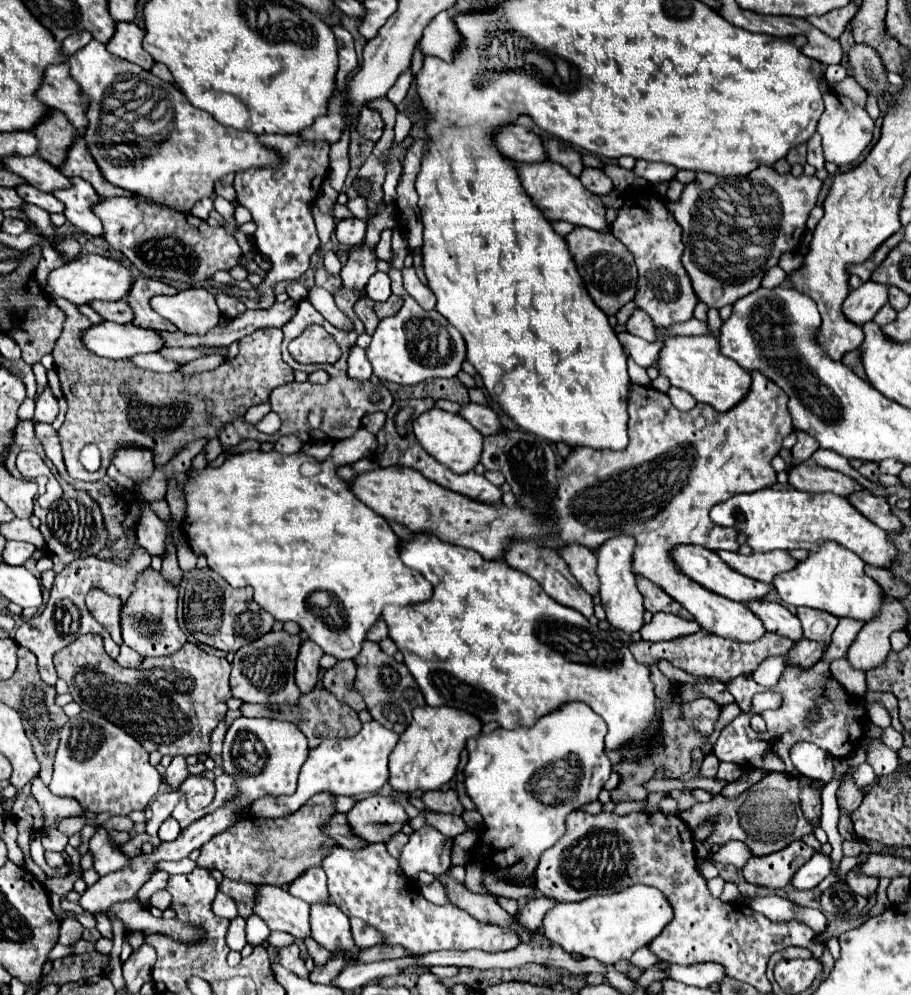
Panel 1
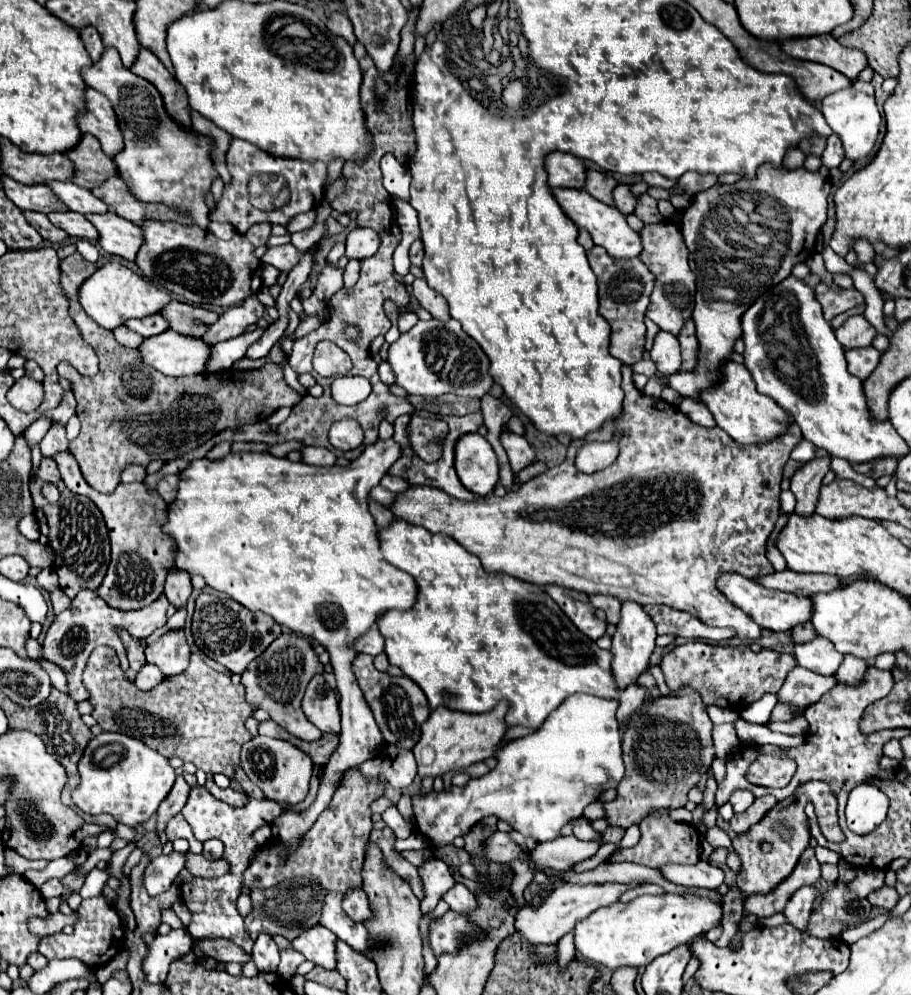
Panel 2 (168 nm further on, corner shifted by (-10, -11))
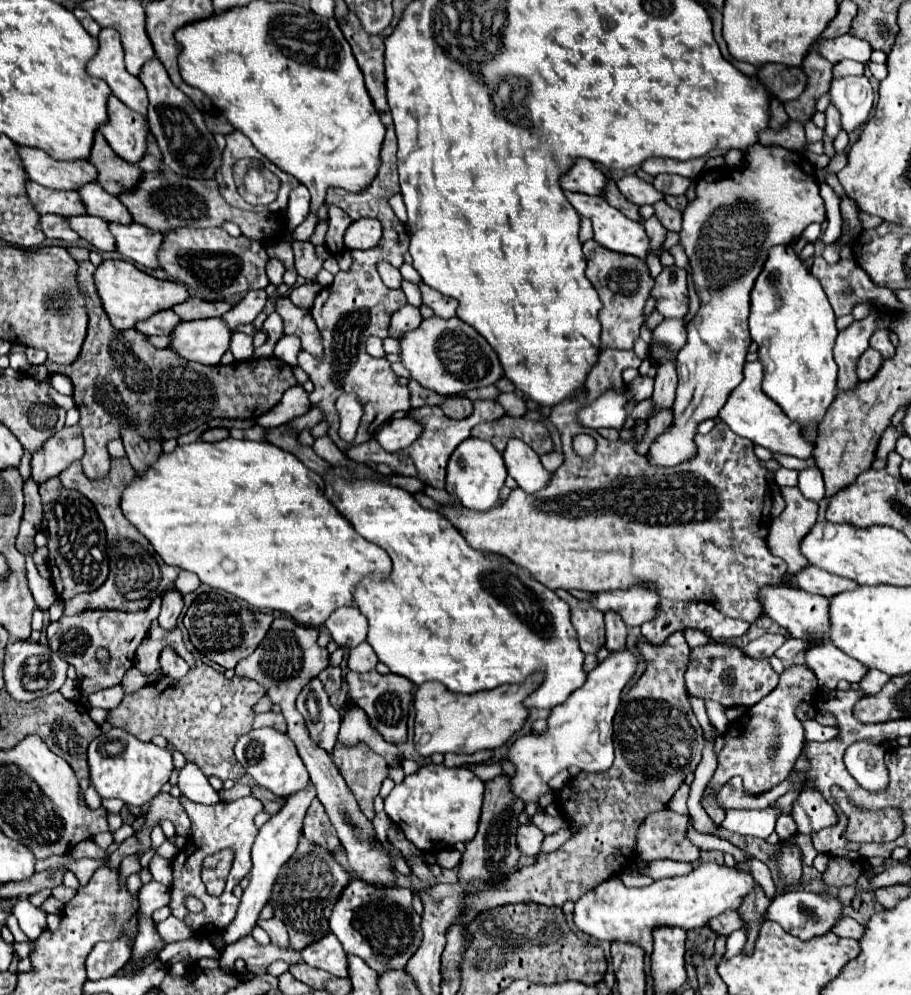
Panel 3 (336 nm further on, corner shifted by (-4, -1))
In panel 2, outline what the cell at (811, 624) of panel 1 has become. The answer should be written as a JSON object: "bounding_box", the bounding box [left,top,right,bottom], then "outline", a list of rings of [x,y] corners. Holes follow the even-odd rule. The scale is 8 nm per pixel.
{"bounding_box":[792,621,818,643],"outline":[[[806,621],[806,623],[796,625],[796,627],[792,629],[792,641],[794,641],[794,643],[806,643],[806,641],[812,641],[812,639],[816,639],[816,637],[818,637],[818,633],[816,633],[816,629],[812,627],[812,621]]]}

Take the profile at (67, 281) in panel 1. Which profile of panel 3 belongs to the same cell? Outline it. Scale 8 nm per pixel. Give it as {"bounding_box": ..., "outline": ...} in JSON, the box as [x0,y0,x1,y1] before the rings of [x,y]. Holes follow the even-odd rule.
{"bounding_box":[96,259,190,329],"outline":[[[108,259],[104,261],[96,273],[96,287],[102,299],[102,305],[110,317],[110,323],[116,329],[134,329],[138,321],[144,321],[148,317],[152,317],[158,311],[164,309],[172,309],[174,305],[180,305],[184,301],[190,299],[188,289],[182,283],[174,283],[174,281],[162,281],[156,279],[152,275],[146,275],[144,271],[136,269],[132,263],[128,261],[120,261],[120,259]]]}

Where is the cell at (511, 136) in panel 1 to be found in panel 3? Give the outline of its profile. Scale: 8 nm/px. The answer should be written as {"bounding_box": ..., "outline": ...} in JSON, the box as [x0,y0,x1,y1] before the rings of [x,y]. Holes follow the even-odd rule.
{"bounding_box":[560,159,608,195],"outline":[[[578,159],[576,165],[560,179],[562,189],[586,193],[586,195],[602,195],[608,185],[608,177],[596,169],[596,165],[588,159]]]}

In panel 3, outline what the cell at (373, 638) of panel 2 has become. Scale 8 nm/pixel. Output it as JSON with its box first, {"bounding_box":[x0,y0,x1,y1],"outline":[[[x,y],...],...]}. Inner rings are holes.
{"bounding_box":[324,607,368,647],"outline":[[[340,607],[336,609],[324,623],[328,631],[332,633],[332,639],[340,647],[358,647],[362,641],[366,641],[368,635],[368,621],[362,617],[362,613],[356,607]]]}

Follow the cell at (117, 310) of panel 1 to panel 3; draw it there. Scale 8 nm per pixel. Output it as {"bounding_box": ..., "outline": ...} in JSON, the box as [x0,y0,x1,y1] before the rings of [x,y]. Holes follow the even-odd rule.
{"bounding_box":[136,309,182,335],"outline":[[[166,309],[154,317],[148,317],[146,321],[140,321],[136,329],[144,335],[170,335],[178,323],[182,323],[182,319],[172,309]]]}

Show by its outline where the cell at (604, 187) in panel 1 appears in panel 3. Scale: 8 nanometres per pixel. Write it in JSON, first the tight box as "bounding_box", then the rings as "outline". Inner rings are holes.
{"bounding_box":[616,175,664,207],"outline":[[[626,175],[616,185],[622,191],[622,195],[628,201],[634,201],[634,205],[638,205],[638,207],[640,205],[654,205],[656,201],[664,199],[664,193],[660,193],[652,183],[646,183],[636,175]]]}

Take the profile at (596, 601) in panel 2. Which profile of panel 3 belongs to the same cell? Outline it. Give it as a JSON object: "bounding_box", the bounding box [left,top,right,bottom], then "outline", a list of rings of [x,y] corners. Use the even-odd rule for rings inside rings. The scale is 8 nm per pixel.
{"bounding_box":[604,611,626,653],"outline":[[[608,611],[604,613],[604,621],[606,621],[606,649],[610,653],[624,651],[626,649],[626,625],[622,617],[614,611]]]}

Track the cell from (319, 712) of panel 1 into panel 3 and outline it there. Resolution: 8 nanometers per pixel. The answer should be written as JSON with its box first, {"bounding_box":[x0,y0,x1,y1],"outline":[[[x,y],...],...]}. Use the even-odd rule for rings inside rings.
{"bounding_box":[256,711,286,733],"outline":[[[274,711],[256,715],[256,727],[274,727],[274,729],[286,733],[286,721],[284,721],[284,717],[280,713],[274,713]]]}

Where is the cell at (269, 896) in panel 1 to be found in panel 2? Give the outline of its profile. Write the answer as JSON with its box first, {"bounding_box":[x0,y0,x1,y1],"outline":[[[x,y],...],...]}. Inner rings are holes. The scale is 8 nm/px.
{"bounding_box":[292,925,336,969],"outline":[[[314,925],[292,939],[292,947],[300,951],[314,965],[334,969],[336,967],[336,935],[324,925]]]}

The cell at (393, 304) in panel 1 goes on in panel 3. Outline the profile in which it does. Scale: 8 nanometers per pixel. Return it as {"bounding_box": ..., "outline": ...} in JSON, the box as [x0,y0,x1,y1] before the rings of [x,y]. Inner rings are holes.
{"bounding_box":[390,305,422,333],"outline":[[[404,305],[402,309],[398,309],[398,313],[394,313],[394,321],[390,325],[390,333],[408,333],[412,329],[416,329],[422,323],[422,315],[416,307],[412,305]]]}

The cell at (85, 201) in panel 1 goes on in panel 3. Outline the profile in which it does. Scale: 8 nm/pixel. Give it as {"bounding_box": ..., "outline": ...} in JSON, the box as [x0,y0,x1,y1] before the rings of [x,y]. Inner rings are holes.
{"bounding_box":[110,225,164,269],"outline":[[[110,225],[110,231],[116,237],[116,249],[126,259],[136,261],[148,269],[160,269],[158,251],[162,247],[164,235],[146,229],[144,225]]]}

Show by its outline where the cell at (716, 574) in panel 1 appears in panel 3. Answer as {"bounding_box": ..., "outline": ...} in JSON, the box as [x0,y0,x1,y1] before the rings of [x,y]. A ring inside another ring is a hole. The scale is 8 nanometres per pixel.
{"bounding_box":[760,585,830,643],"outline":[[[776,585],[776,587],[762,589],[760,601],[764,613],[780,627],[784,627],[794,639],[808,639],[810,643],[820,643],[830,633],[830,601],[822,595],[810,595],[790,585]]]}

